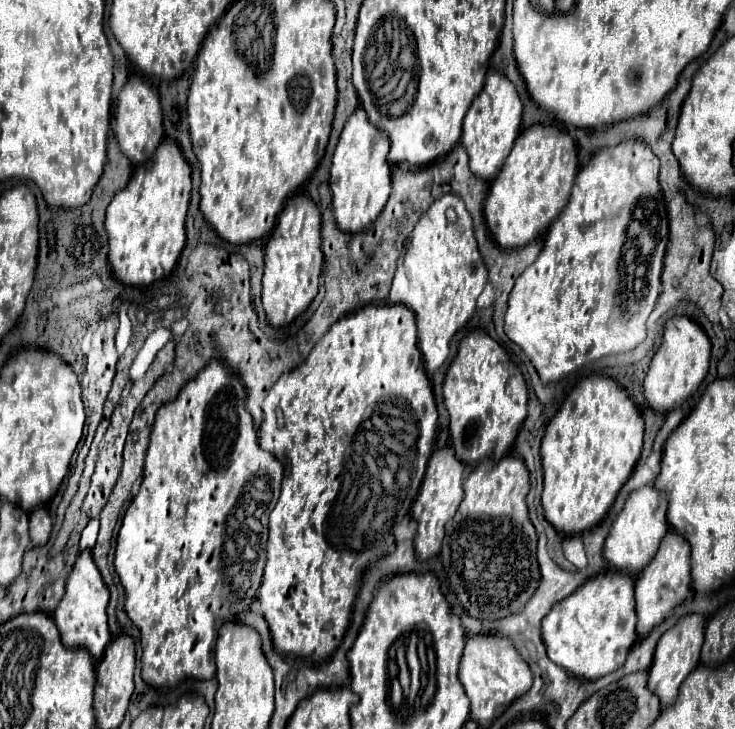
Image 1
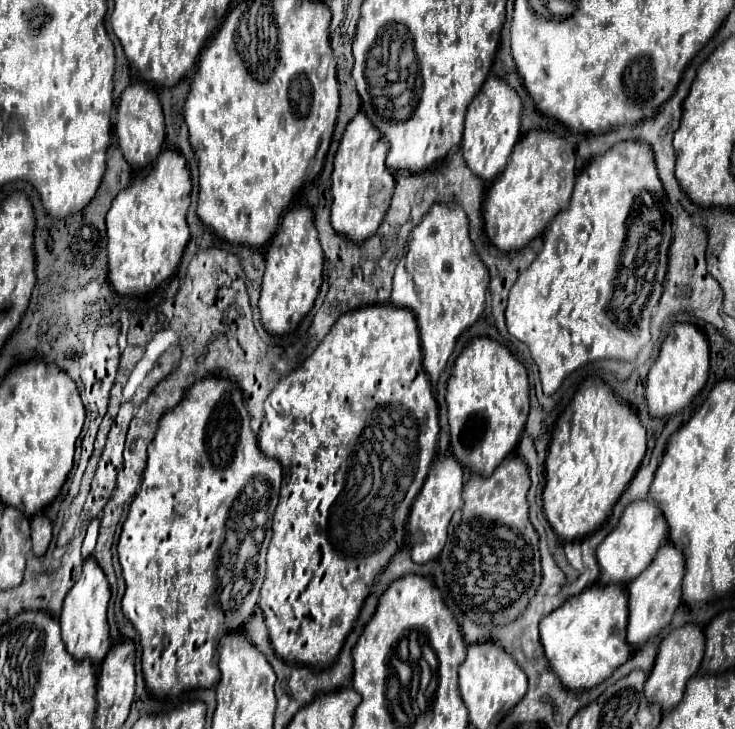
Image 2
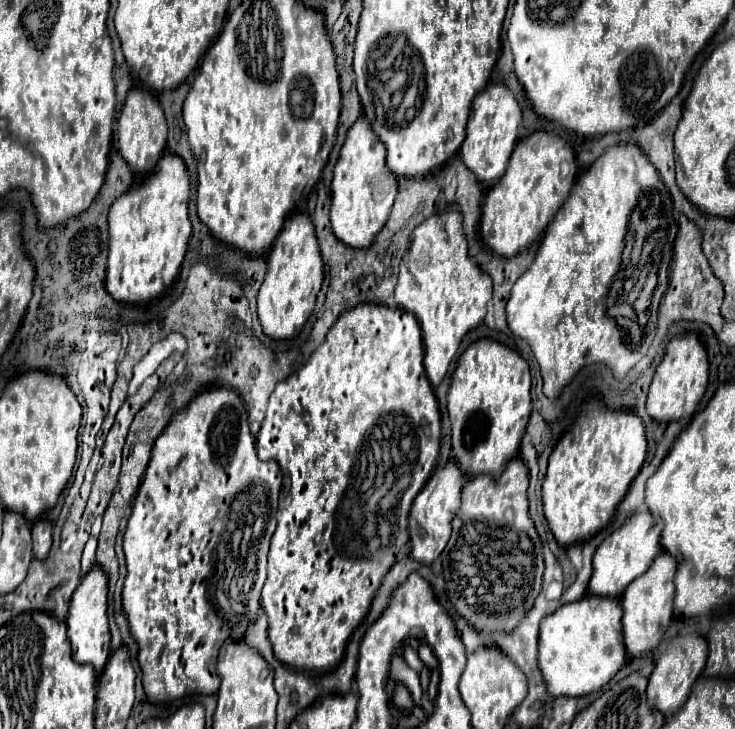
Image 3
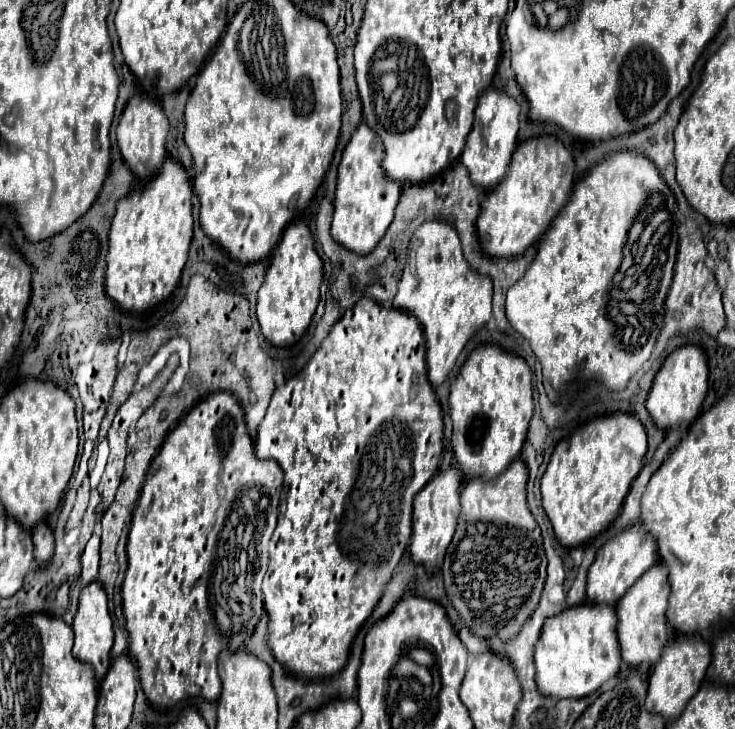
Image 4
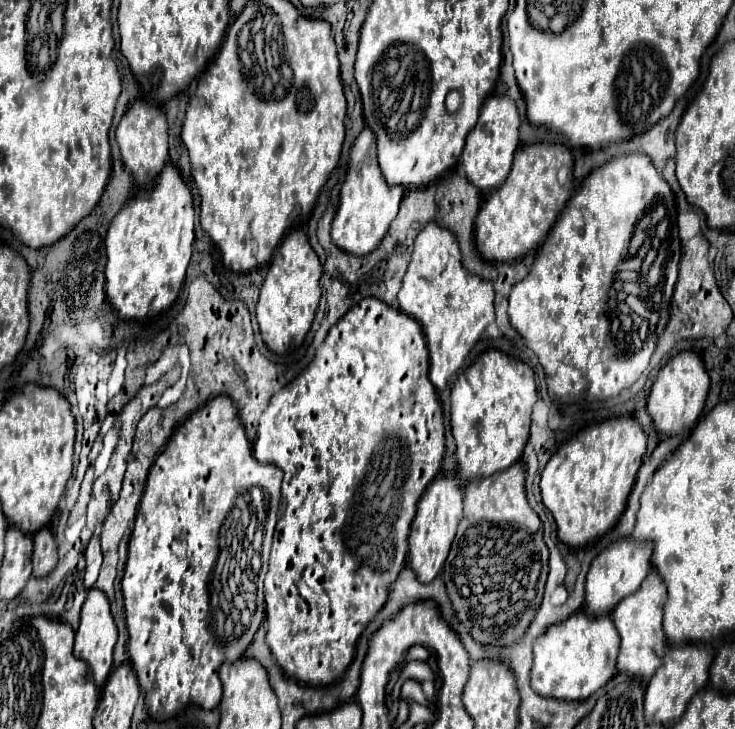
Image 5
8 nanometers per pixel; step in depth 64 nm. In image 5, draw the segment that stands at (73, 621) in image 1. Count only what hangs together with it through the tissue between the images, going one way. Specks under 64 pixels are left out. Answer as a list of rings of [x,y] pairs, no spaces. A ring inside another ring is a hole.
[[[92,588],[88,590],[88,598],[82,606],[82,616],[80,616],[80,626],[76,630],[76,640],[74,640],[74,656],[84,660],[88,664],[88,674],[92,676],[92,680],[96,682],[96,686],[102,690],[104,682],[110,676],[112,670],[112,652],[114,652],[114,644],[118,640],[118,628],[114,624],[114,618],[110,614],[110,604],[108,598],[98,590]]]

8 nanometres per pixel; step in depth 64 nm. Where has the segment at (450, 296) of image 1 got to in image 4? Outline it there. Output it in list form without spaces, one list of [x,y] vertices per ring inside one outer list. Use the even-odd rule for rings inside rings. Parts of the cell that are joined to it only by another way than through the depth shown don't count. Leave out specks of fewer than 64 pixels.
[[[430,220],[416,230],[416,238],[420,240],[416,262],[404,268],[394,306],[410,310],[408,314],[414,314],[420,320],[426,338],[428,380],[432,386],[440,386],[456,366],[460,352],[474,332],[492,318],[492,282],[470,270],[452,226],[440,220]]]

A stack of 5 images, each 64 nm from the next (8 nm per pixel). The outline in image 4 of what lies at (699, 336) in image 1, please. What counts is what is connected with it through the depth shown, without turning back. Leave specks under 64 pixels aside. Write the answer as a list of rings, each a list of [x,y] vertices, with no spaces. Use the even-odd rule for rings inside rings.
[[[684,346],[674,350],[658,370],[652,390],[646,400],[646,408],[654,420],[654,424],[662,430],[670,430],[680,424],[692,424],[702,408],[702,402],[708,392],[708,366],[700,348]]]

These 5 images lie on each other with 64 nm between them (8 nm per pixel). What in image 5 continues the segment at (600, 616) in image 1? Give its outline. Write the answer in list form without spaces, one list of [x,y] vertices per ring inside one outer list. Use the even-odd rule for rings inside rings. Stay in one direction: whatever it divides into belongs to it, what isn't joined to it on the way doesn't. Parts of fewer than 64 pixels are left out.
[[[582,610],[572,614],[566,622],[558,622],[534,642],[532,688],[546,698],[582,702],[602,688],[614,674],[614,660],[618,656],[618,632],[606,618],[582,618]]]

